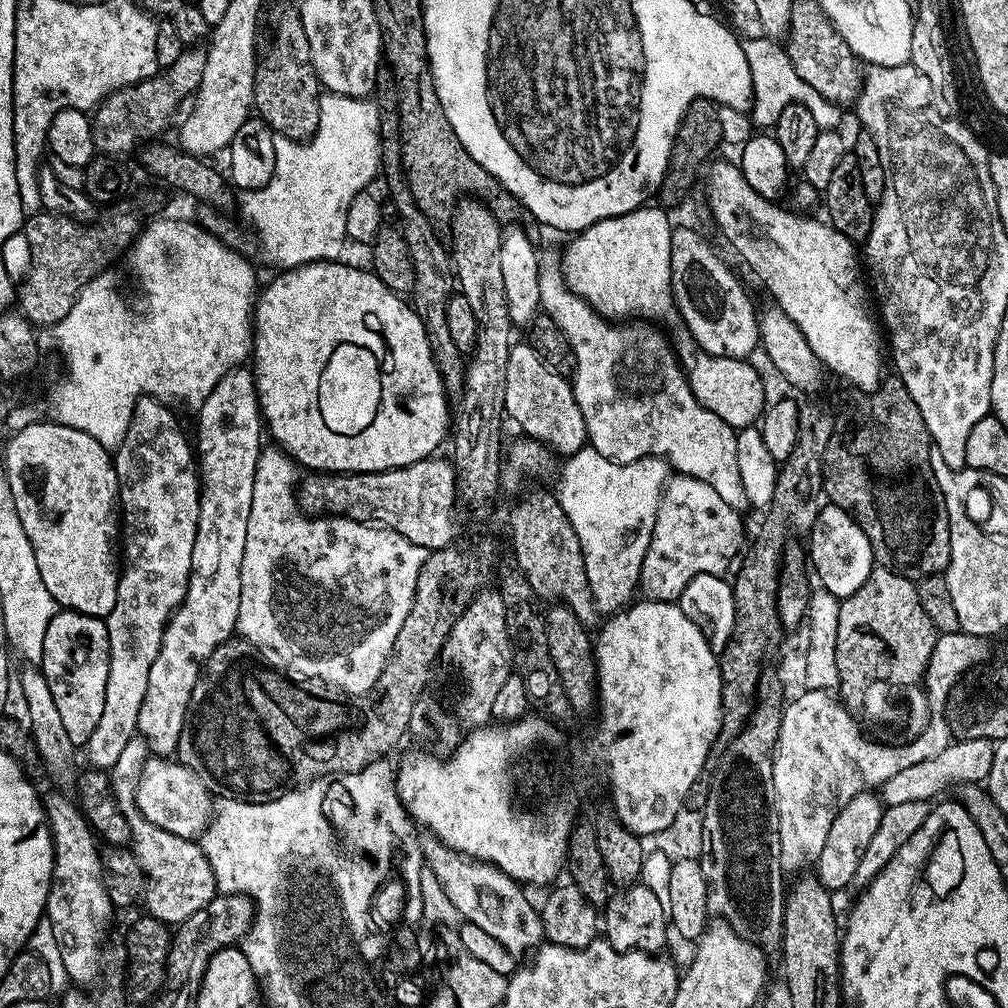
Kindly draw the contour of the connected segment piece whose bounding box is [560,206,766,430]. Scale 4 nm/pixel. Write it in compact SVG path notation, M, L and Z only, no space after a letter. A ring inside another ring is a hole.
M641 206L621 216L611 216L605 220L594 222L594 226L583 228L575 233L572 240L562 248L560 265L564 271L564 281L569 290L578 294L587 302L599 316L613 322L628 322L633 318L645 322L655 322L665 329L676 328L670 332L670 343L676 358L688 378L688 385L694 398L706 410L718 414L722 422L731 428L742 429L753 427L761 419L766 407L764 400L764 380L754 365L748 364L747 359L734 356L711 356L702 352L700 345L690 334L690 330L681 326L680 312L676 309L676 299L672 297L672 247L670 238L674 227L673 221L668 221L669 213L663 207L648 208Z

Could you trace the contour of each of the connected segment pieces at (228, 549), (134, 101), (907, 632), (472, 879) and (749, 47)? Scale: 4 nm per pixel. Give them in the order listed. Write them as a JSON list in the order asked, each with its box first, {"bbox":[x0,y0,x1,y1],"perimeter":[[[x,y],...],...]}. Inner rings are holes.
[{"bbox":[138,366,262,758],"perimeter":[[[248,366],[231,368],[218,382],[218,386],[210,390],[210,398],[202,402],[197,416],[200,417],[196,420],[198,434],[197,440],[194,440],[194,448],[198,453],[202,483],[192,573],[188,579],[184,601],[176,607],[176,611],[164,625],[162,646],[158,650],[158,658],[154,658],[154,666],[150,666],[146,698],[142,698],[142,710],[138,710],[139,735],[160,758],[168,758],[175,753],[178,738],[184,729],[184,720],[188,716],[188,703],[192,697],[194,682],[198,682],[200,677],[200,669],[210,658],[210,654],[214,654],[214,650],[236,632],[238,602],[242,594],[242,554],[246,550],[246,522],[250,522],[250,502],[254,502],[254,474],[262,451],[262,417],[253,369]]]},{"bbox":[91,47,207,158],"perimeter":[[[185,47],[174,66],[157,71],[149,80],[141,80],[138,84],[104,97],[91,117],[92,137],[97,153],[120,158],[123,152],[130,151],[132,147],[135,149],[141,142],[159,137],[156,135],[160,132],[160,124],[167,122],[168,111],[171,113],[176,110],[183,100],[189,99],[200,89],[207,57],[207,51],[203,47]],[[128,112],[133,112],[140,124],[128,124]]]},{"bbox":[840,566,938,675],"perimeter":[[[876,566],[856,593],[840,600],[840,607],[844,609],[844,620],[884,620],[888,628],[880,628],[880,636],[888,640],[888,648],[892,648],[892,652],[900,656],[900,664],[912,664],[912,672],[924,675],[938,633],[930,618],[926,618],[922,602],[918,602],[916,584],[913,581],[889,568]]]},{"bbox":[423,838,545,958],"perimeter":[[[435,838],[429,841],[423,845],[426,867],[437,875],[446,897],[457,907],[461,921],[486,930],[486,934],[498,938],[498,942],[502,942],[502,946],[517,958],[523,957],[523,952],[531,953],[540,947],[545,935],[537,905],[528,901],[524,893],[527,891],[517,881],[511,880],[493,864],[455,852]]]},{"bbox":[743,35,842,129],"perimeter":[[[763,35],[754,36],[743,41],[746,62],[750,62],[750,74],[752,75],[750,117],[752,116],[753,122],[760,127],[757,129],[771,129],[778,122],[782,110],[786,110],[786,106],[797,102],[807,103],[810,114],[814,114],[814,122],[820,129],[839,129],[841,127],[839,125],[840,112],[842,112],[841,105],[822,98],[822,94],[818,94],[818,90],[814,90],[814,86],[802,82],[802,78],[798,78],[798,74],[790,62],[787,51],[781,45],[779,48],[776,44],[779,43],[775,39],[765,38]]]}]

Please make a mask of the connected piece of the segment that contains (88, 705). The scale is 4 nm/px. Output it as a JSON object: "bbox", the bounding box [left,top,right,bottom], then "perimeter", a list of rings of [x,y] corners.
{"bbox":[42,610,108,742],"perimeter":[[[71,610],[57,611],[50,622],[44,639],[42,671],[50,686],[50,694],[54,694],[54,706],[58,706],[58,714],[62,722],[68,724],[72,739],[76,742],[87,742],[98,718],[102,718],[102,706],[106,702],[106,678],[108,677],[108,625],[99,616],[87,616]]]}

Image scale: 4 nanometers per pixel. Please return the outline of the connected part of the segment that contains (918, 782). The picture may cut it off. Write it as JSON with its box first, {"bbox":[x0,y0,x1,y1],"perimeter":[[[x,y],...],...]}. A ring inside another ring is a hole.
{"bbox":[880,740,994,805],"perimeter":[[[956,740],[948,744],[942,754],[934,754],[934,758],[926,758],[926,762],[918,762],[894,774],[881,785],[880,796],[885,805],[897,805],[901,802],[931,801],[944,784],[975,784],[987,781],[990,766],[994,762],[994,744],[991,740]]]}

